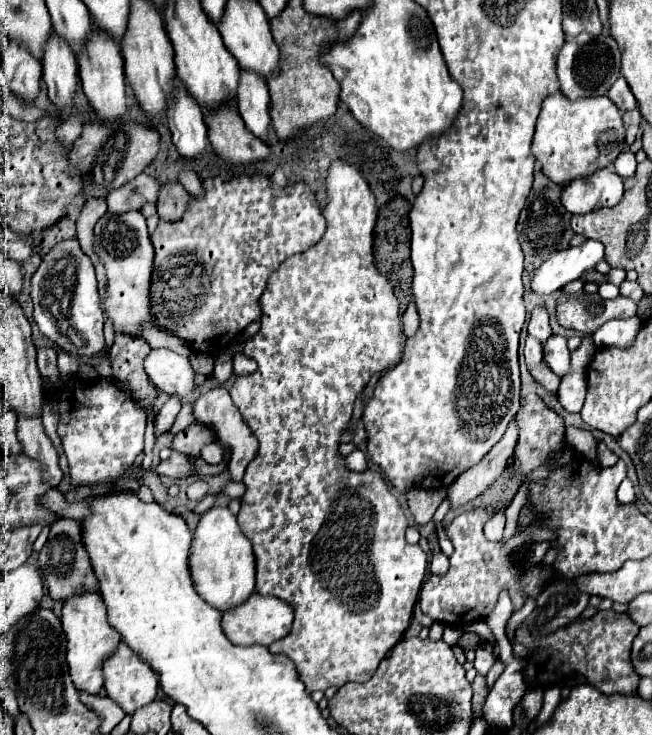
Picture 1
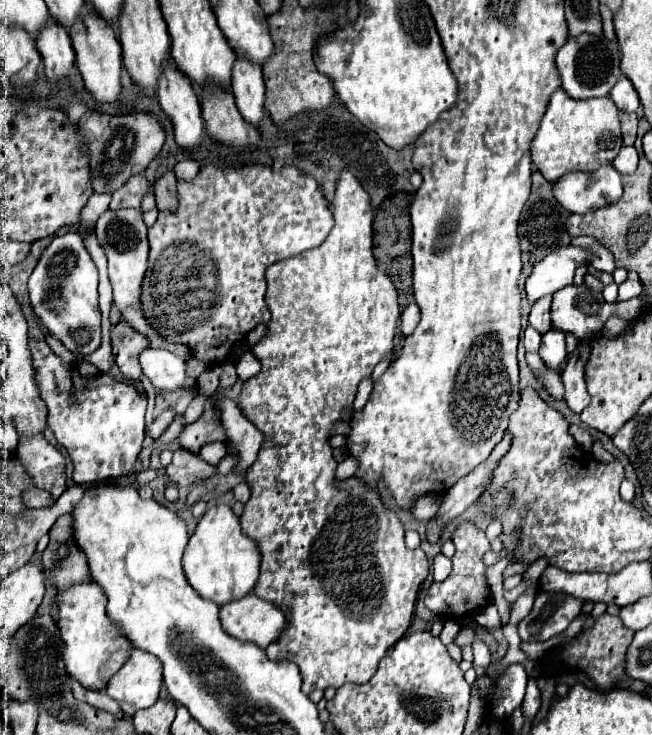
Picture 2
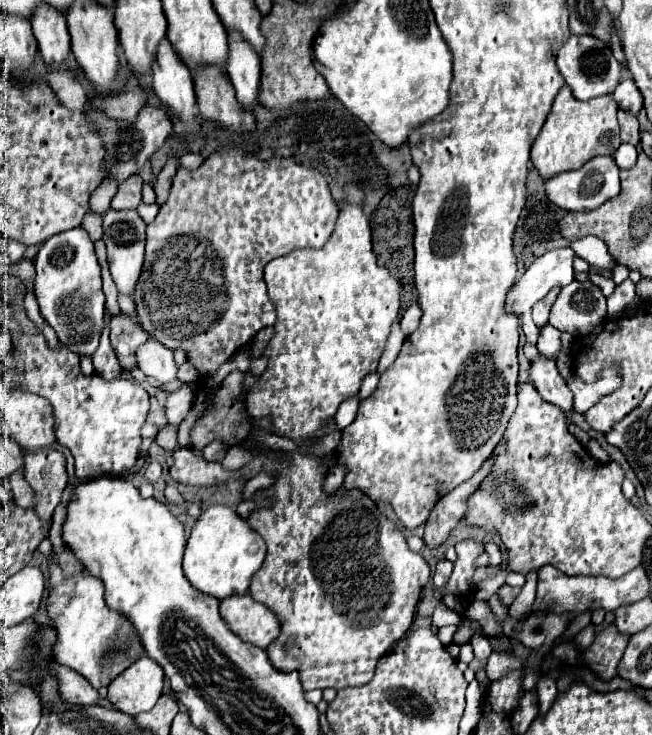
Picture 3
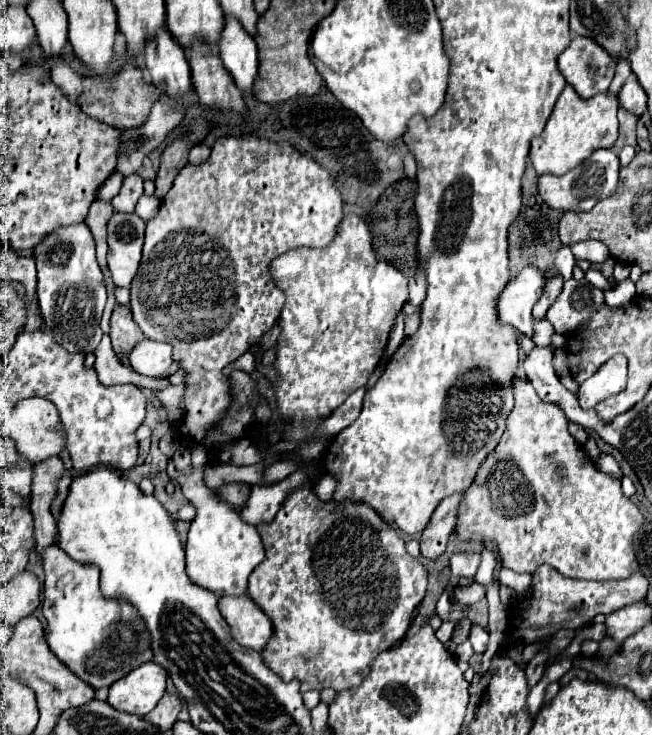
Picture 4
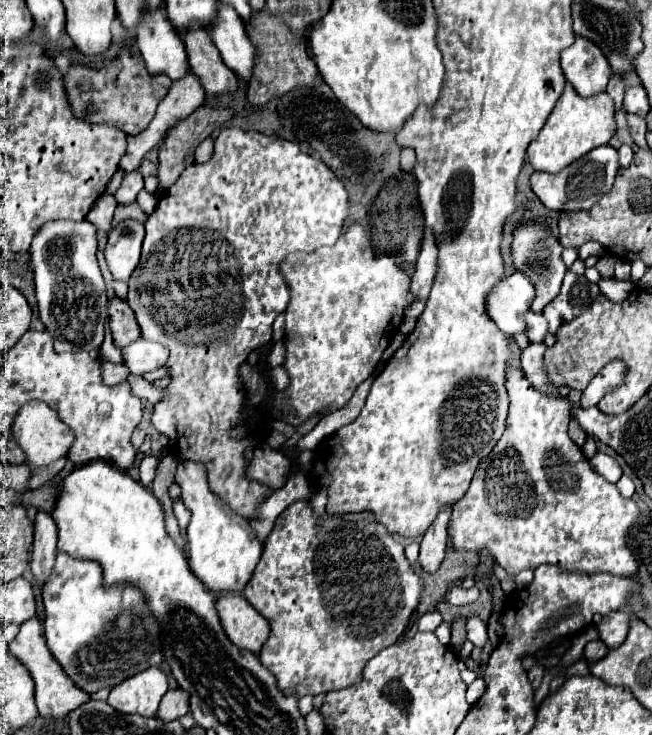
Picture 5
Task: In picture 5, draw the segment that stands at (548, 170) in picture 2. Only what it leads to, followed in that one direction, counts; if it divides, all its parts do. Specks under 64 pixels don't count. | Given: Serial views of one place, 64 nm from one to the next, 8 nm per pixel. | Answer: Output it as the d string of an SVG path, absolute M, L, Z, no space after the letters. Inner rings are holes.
M566 84L560 100L556 102L538 138L532 140L528 146L528 162L538 172L556 174L564 170L564 166L570 166L590 150L610 142L610 138L616 134L614 114L616 114L614 102L606 92L600 92L590 98L582 98L576 94L576 90L570 84Z

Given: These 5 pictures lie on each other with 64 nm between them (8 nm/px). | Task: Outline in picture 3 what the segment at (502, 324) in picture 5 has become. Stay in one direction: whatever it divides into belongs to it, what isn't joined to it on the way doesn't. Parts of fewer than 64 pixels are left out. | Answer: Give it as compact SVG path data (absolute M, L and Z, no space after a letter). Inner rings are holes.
M556 248L556 250L550 250L544 256L540 256L538 260L534 260L532 266L524 272L524 276L518 278L518 282L512 286L512 290L508 294L508 310L510 312L516 312L518 316L524 316L524 318L520 318L522 320L522 330L524 330L524 334L526 334L526 338L528 338L530 344L536 344L538 342L538 334L540 334L540 330L534 326L534 322L530 318L532 306L538 300L542 300L552 288L568 286L574 280L574 268L572 268L574 258L576 258L576 252L572 248Z

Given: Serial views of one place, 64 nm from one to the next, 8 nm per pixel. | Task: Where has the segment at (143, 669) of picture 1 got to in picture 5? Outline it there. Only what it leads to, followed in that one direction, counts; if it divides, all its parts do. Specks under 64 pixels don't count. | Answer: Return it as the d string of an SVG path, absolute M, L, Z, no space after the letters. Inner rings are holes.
M150 666L132 678L120 682L120 686L110 690L108 704L124 714L152 716L158 710L162 696L168 690L166 674L158 666Z

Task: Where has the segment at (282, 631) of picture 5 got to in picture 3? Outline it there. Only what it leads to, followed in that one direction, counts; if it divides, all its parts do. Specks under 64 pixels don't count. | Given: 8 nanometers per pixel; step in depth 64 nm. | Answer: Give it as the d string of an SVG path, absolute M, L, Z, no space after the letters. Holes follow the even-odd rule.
M288 452L286 454L288 458L280 458L280 462L266 462L262 472L268 472L274 476L274 484L258 494L264 496L264 504L254 510L246 522L248 526L258 532L264 542L266 542L266 558L264 558L264 564L262 568L254 574L252 578L252 584L250 584L250 596L262 604L266 604L282 622L282 632L280 636L266 648L268 652L268 658L270 662L274 664L274 668L278 670L298 670L300 672L300 682L302 682L302 688L308 692L308 690L314 690L314 688L344 688L344 686L362 686L362 684L368 684L374 676L374 668L376 668L376 662L380 660L382 654L386 654L410 628L412 624L412 618L414 618L414 612L416 612L416 604L420 600L420 592L422 588L426 586L428 578L430 578L430 566L428 562L416 554L416 552L410 552L408 544L406 544L406 538L404 534L400 532L400 528L388 520L376 506L376 502L372 502L372 498L368 498L366 494L362 494L360 490L344 490L344 488L338 488L336 492L328 494L324 490L324 480L328 476L328 464L322 456L316 456L312 452Z

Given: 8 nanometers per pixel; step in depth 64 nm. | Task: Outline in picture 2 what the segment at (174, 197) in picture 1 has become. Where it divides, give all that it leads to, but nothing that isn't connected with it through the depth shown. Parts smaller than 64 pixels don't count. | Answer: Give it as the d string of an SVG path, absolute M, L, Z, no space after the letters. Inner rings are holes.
M166 172L156 184L154 184L154 196L158 210L176 210L178 208L178 190L176 190L176 176L174 172Z

